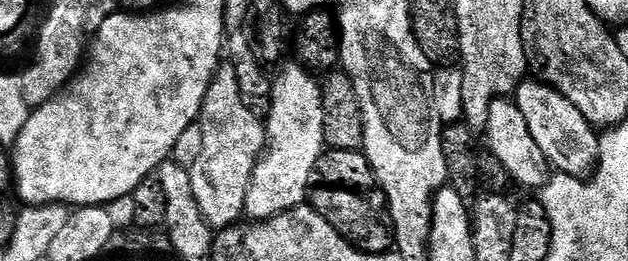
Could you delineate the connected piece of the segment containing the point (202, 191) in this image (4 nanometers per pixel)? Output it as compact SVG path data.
M227 66L220 67L211 79L197 123L203 139L201 154L189 169L193 197L210 229L229 228L244 215L243 203L251 185L251 172L265 151L267 129L260 117L246 109L237 78Z

